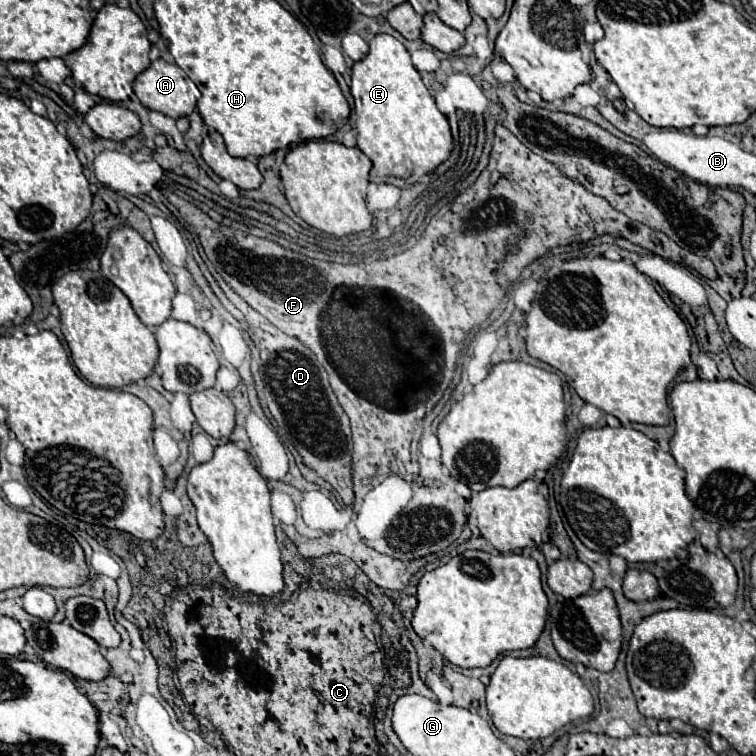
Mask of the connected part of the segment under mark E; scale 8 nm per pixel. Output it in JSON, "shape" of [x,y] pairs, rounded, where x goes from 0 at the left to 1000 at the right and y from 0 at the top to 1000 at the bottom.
{"shape":[[[503,44],[489,54],[487,73],[466,89],[463,120],[471,144],[474,197],[492,213],[489,239],[532,245],[548,226],[569,229],[593,210],[598,200],[593,157],[579,147],[542,81],[542,70],[526,52]]]}

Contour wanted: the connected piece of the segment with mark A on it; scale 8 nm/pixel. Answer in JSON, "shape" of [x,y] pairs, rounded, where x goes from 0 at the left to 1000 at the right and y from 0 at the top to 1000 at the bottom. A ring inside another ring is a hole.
{"shape":[[[206,78],[190,97],[185,97],[177,107],[177,123],[193,144],[212,147],[228,157],[249,155],[259,142],[266,123],[258,110],[230,83],[220,83],[217,78]]]}

